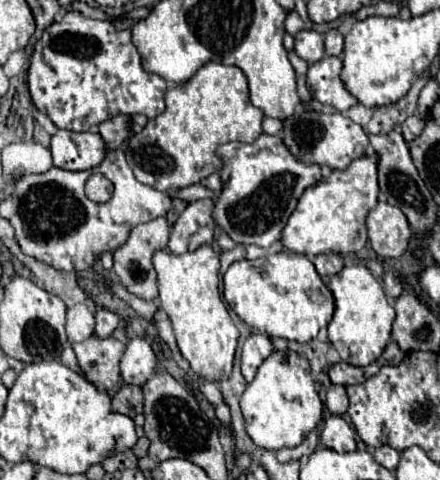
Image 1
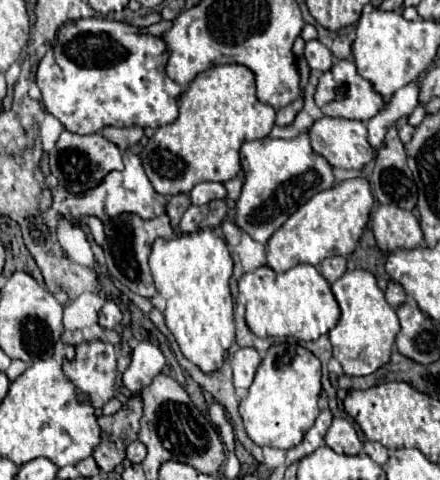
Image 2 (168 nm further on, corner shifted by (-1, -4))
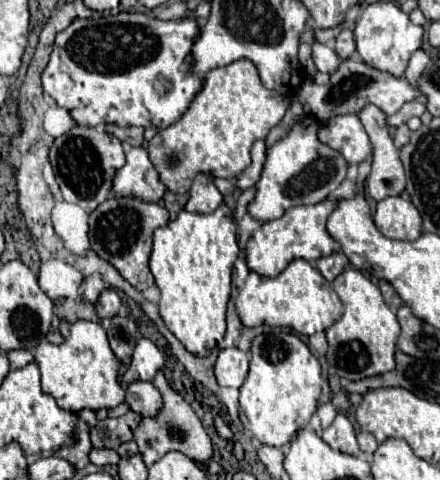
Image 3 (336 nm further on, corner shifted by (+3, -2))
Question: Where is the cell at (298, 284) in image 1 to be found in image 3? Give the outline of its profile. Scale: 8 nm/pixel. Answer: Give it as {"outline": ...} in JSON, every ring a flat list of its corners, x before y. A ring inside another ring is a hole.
{"outline":[[293,260,279,276,267,278,257,272,249,272,243,288,237,296,237,314,247,328,269,324,269,326,285,326,299,332,301,340,307,344,311,353,317,358,326,355,328,342,325,330,339,318,341,302,331,290,329,282,321,276,317,268,313,268,307,260]]}

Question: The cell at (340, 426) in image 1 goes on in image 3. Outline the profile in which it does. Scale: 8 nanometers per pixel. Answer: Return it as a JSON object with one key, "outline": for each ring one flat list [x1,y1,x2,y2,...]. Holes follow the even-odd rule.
{"outline":[[337,414,337,418,333,420,333,424,327,430,323,430,321,438,333,450,339,450,339,452,345,452,345,454,351,454,351,456,359,456,361,454,357,438,355,438,353,424,343,414]]}

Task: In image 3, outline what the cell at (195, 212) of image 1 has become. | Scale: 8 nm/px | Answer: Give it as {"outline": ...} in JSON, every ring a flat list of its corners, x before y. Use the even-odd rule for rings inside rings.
{"outline":[[197,174,189,194,191,194,189,202,185,204,185,210,189,210,189,212,209,214,209,212,217,210,217,206,221,206,221,202,223,202,221,192,215,188,213,180,205,174]]}

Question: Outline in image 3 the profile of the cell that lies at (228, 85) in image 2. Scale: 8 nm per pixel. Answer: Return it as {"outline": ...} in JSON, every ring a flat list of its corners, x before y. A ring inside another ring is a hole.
{"outline":[[237,60,231,62,227,66,221,68,213,68,205,74,203,78,203,88,197,92,197,96,193,98,191,106,187,108,187,112,169,128,159,130,147,146,149,158,161,178,161,182,167,186,167,190,175,192,175,194,185,194,189,192,193,178,197,174,209,174,209,176,219,176,219,178,227,178,227,180,235,180,249,164,251,164,251,144,257,138,265,138,269,134,269,130,281,122,285,110,289,108,289,100,285,96,281,96,275,90,267,90,261,80,259,74,253,66,253,62,249,60]]}

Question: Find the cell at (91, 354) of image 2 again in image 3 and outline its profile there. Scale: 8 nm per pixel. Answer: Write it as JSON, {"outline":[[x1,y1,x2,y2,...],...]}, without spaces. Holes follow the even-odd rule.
{"outline":[[83,320,75,324,61,322,59,332,65,336,63,344,39,344,35,348,35,362,41,368,43,392,51,394,61,408,71,412,79,412,83,408,115,408,125,402,125,390,117,380,121,364,109,348,103,326]]}

